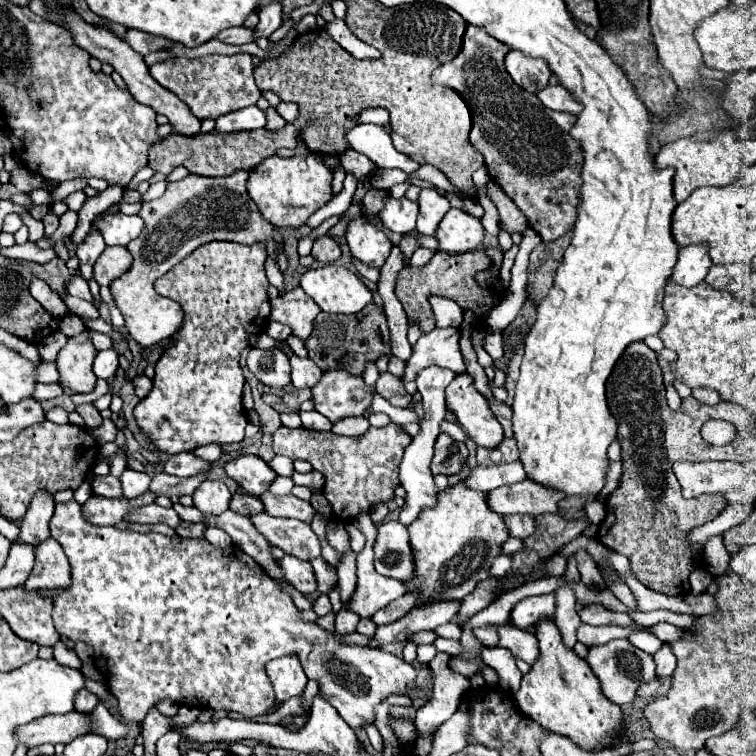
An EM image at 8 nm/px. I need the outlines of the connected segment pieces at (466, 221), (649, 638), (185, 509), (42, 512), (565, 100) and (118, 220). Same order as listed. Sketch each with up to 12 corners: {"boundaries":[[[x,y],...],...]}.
{"boundaries":[[[450,209],[436,231],[438,249],[472,251],[484,243],[482,221]],[[632,631],[634,647],[654,655],[662,641],[648,631]],[[174,503],[173,509],[188,523],[201,523],[203,514],[194,506]],[[40,489],[22,519],[20,539],[50,537],[54,493]],[[560,85],[538,97],[552,111],[578,115],[580,105]],[[104,215],[92,223],[106,245],[128,245],[144,231],[138,215]]]}

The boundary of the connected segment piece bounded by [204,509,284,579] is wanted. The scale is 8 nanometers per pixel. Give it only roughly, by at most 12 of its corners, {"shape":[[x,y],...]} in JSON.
{"shape":[[228,509],[204,515],[234,545],[256,559],[272,579],[284,579],[270,543],[246,515]]}

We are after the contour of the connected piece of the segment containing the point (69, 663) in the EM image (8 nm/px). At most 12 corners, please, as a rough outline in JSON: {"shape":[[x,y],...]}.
{"shape":[[62,641],[54,645],[54,659],[80,669],[80,659]]}

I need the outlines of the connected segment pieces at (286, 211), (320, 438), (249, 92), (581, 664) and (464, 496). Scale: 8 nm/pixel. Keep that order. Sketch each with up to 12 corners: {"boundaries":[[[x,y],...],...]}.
{"boundaries":[[[318,153],[272,155],[250,171],[264,219],[298,229],[332,197]],[[280,425],[274,453],[324,473],[336,519],[390,501],[412,437]],[[252,57],[154,63],[150,75],[198,119],[256,105]],[[552,619],[514,695],[582,749],[624,729],[622,709]],[[464,481],[408,531],[422,587],[464,599],[510,539]]]}

